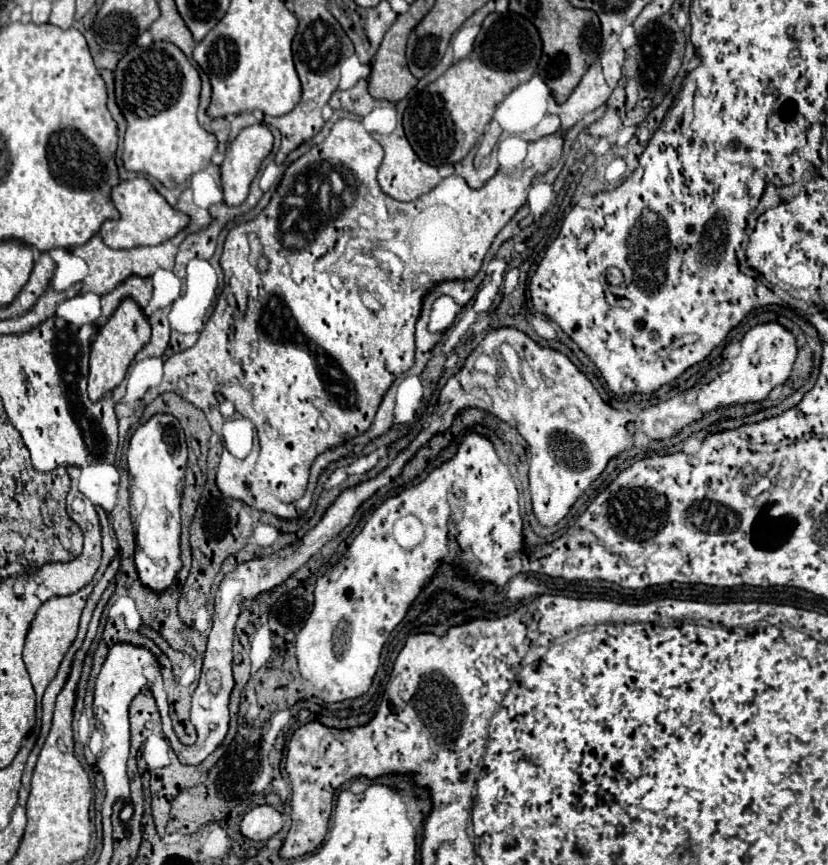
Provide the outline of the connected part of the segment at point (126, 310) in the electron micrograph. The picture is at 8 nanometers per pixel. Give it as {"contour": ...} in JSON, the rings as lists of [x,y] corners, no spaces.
{"contour":[[[131,298],[123,300],[121,306],[111,316],[111,320],[97,332],[97,338],[91,344],[91,358],[89,358],[89,400],[91,402],[101,400],[123,382],[131,360],[147,344],[149,338],[151,338],[151,326],[147,324],[147,318],[143,316],[141,308]]]}

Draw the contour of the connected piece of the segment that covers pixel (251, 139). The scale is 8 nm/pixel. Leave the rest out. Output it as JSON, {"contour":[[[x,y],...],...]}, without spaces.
{"contour":[[[257,124],[257,126],[249,126],[243,128],[239,132],[239,136],[229,144],[229,150],[225,154],[225,160],[221,164],[221,184],[223,184],[223,196],[225,202],[229,206],[239,206],[245,202],[247,194],[249,194],[249,186],[253,182],[253,178],[257,176],[263,160],[271,154],[273,150],[273,134],[267,126]]]}

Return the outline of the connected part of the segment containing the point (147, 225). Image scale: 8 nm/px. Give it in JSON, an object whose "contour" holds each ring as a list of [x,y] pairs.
{"contour":[[[143,176],[125,180],[117,188],[113,188],[113,204],[119,210],[119,220],[107,220],[101,226],[101,238],[103,242],[113,250],[125,250],[135,246],[157,246],[173,238],[177,232],[181,232],[189,224],[189,216],[175,210],[167,204],[167,200],[151,186],[151,182]]]}

